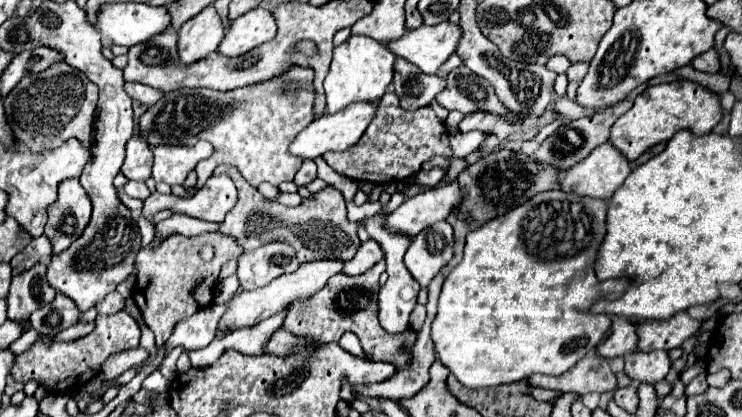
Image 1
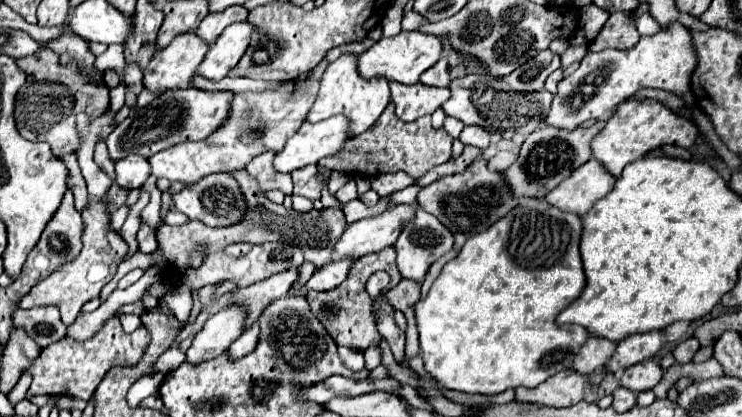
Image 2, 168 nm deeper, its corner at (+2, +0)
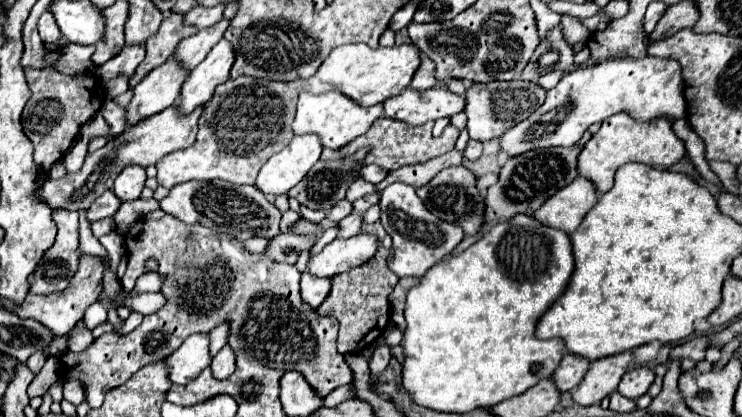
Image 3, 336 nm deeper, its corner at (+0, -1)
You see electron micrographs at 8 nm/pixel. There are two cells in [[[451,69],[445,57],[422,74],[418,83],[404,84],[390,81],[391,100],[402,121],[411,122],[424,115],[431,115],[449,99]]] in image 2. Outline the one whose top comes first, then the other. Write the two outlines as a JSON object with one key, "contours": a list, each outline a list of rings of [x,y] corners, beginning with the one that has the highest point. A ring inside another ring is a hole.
{"contours":[[[[442,57],[437,64],[422,74],[419,82],[428,86],[448,87],[451,82],[451,69],[445,57]]],[[[390,81],[389,88],[396,115],[407,122],[431,115],[451,95],[448,87],[428,86],[421,82],[407,85]]]]}

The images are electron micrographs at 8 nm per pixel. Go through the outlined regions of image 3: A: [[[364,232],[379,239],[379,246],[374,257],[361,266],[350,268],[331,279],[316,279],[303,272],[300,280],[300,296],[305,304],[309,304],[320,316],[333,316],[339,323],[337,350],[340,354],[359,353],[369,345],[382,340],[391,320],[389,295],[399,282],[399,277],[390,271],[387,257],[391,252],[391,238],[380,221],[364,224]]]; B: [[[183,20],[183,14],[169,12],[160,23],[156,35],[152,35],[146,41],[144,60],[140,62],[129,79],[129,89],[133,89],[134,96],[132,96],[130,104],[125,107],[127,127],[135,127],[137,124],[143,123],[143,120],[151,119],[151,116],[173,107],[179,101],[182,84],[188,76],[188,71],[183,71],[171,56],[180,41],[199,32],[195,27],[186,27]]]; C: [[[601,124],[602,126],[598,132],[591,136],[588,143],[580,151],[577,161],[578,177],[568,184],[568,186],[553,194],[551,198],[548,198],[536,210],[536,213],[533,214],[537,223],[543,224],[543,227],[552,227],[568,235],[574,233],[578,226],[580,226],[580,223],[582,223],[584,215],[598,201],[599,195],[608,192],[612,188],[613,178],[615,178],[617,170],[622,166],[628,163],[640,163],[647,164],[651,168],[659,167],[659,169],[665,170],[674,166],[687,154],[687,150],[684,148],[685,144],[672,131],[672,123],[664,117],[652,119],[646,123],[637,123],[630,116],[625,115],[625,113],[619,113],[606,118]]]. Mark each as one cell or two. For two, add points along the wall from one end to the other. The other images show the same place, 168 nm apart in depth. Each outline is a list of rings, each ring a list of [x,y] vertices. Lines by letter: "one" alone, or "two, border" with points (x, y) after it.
A: two, border (331, 279), (328, 292), (316, 309)
B: two, border (170, 57), (159, 66), (154, 67), (133, 89)
C: two, border (578, 175), (585, 177), (599, 194)

